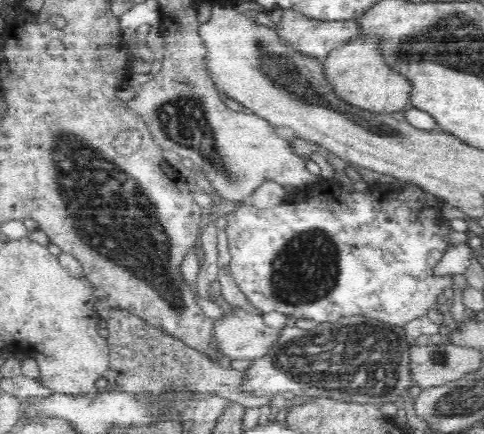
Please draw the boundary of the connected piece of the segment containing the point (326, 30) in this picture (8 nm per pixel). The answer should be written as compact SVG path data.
M283 9L274 29L280 42L321 62L335 48L359 37L359 26L355 21L316 20L288 9Z

